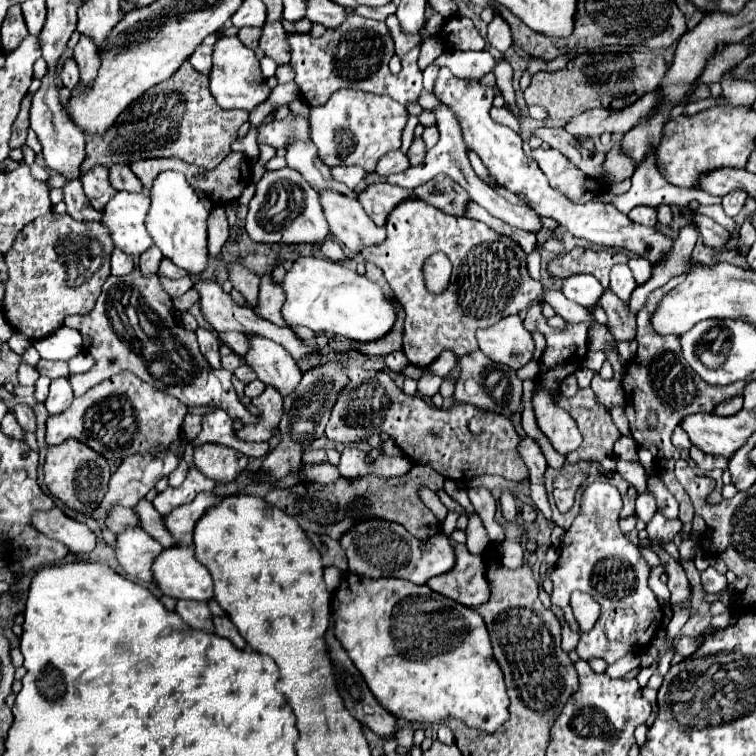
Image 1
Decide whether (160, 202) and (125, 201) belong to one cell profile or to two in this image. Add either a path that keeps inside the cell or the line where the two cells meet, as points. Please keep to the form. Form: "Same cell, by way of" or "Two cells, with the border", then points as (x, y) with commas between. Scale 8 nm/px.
Two cells, with the border (145, 192), (150, 202), (148, 211), (146, 211), (145, 226), (147, 232), (149, 233), (149, 236), (153, 239), (154, 245)

